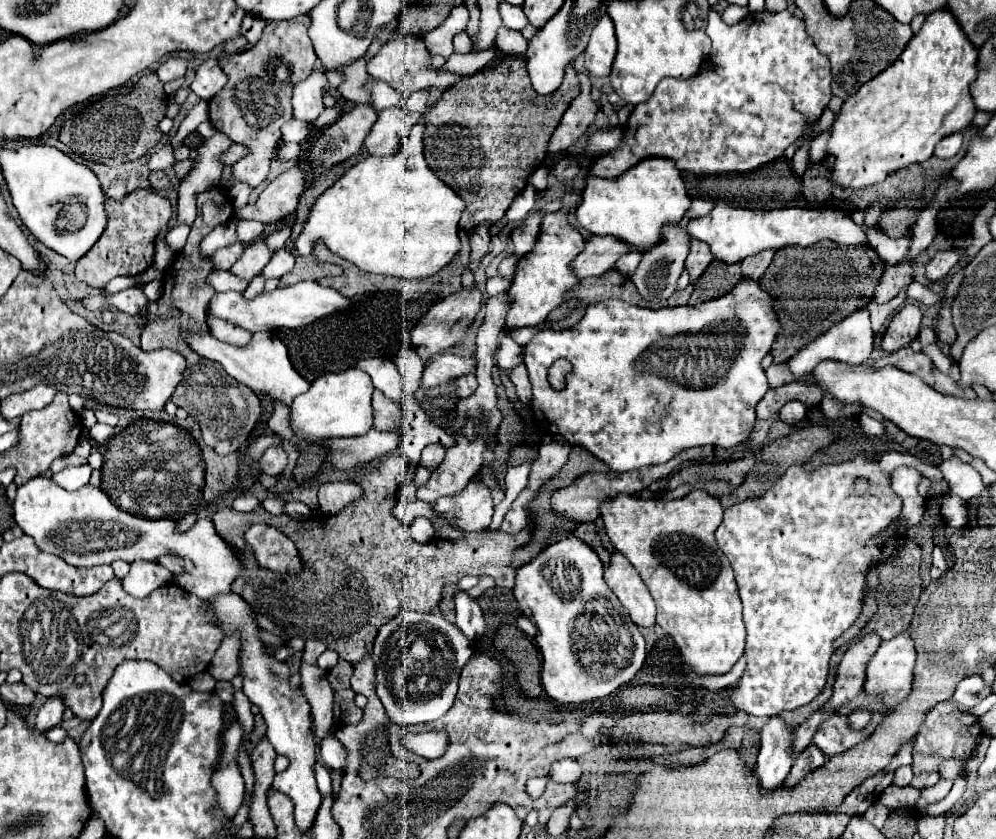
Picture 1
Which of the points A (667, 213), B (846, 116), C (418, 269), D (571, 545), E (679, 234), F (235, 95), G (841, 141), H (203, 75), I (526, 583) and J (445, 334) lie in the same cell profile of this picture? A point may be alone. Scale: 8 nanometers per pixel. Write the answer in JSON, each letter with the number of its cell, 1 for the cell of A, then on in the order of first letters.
{"A":1,"B":2,"C":3,"D":4,"E":5,"F":6,"G":2,"H":7,"I":4,"J":8}

